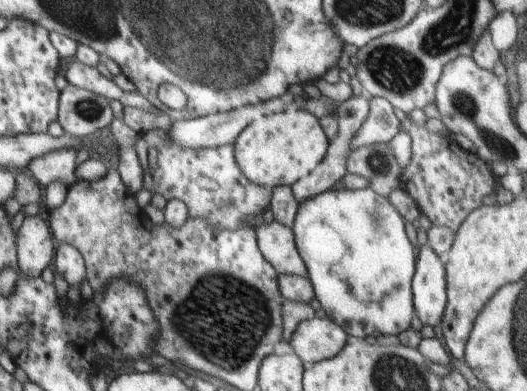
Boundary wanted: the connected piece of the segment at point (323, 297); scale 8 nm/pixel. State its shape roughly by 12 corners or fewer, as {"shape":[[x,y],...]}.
{"shape":[[370,187],[299,204],[315,298],[355,338],[415,314],[405,220]]}

